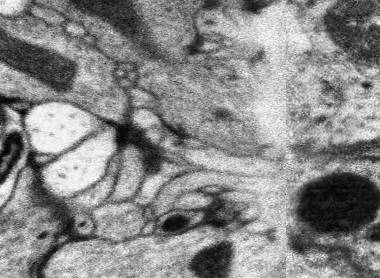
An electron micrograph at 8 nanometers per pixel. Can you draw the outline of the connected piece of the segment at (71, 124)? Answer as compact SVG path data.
M52 99L33 103L23 111L22 125L28 134L33 154L60 155L77 146L85 137L97 132L104 124L102 117L92 113L89 109L72 101Z

